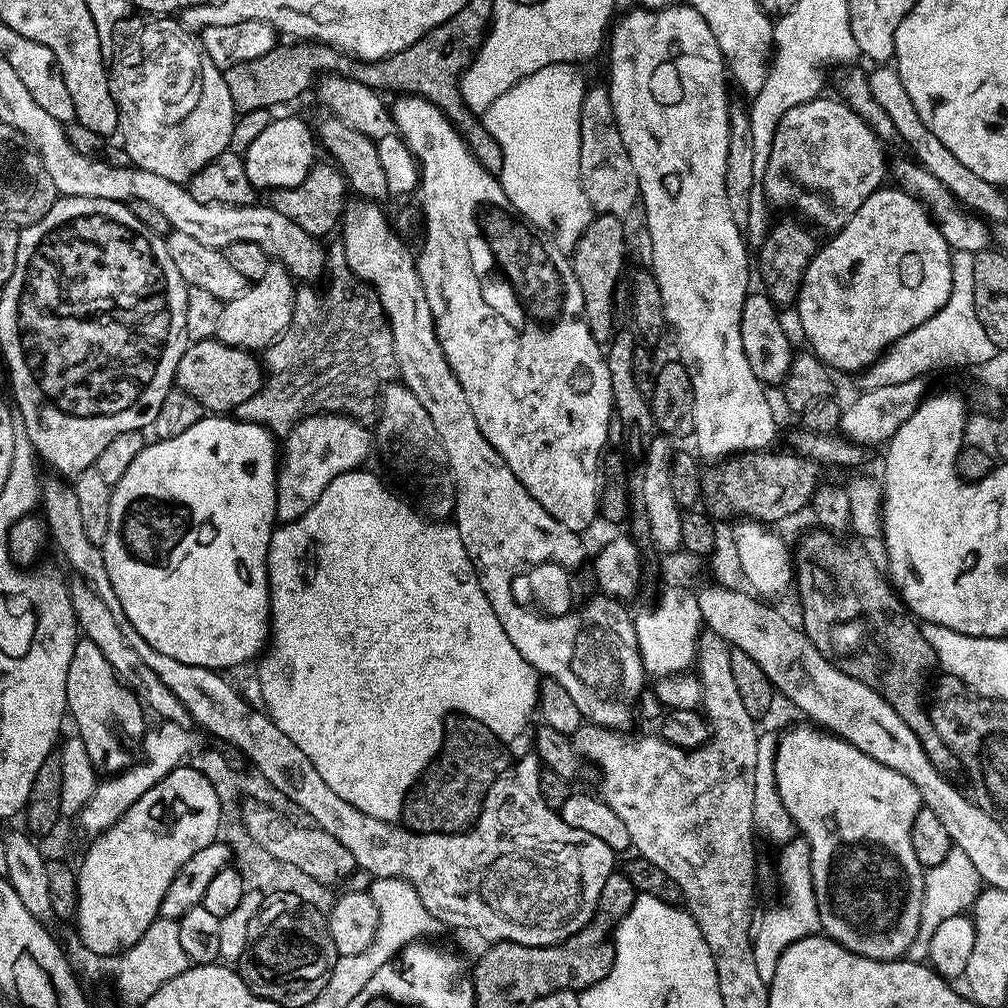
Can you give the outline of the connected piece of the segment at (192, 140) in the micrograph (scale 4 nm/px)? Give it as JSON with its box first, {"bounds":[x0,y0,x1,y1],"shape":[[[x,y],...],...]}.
{"bounds":[108,14,238,185],"shape":[[[168,14],[129,15],[117,26],[112,37],[114,48],[110,53],[108,81],[120,115],[118,136],[124,139],[122,149],[135,167],[170,178],[170,182],[187,185],[198,170],[229,151],[231,145],[228,143],[232,140],[238,113],[223,71],[210,62],[200,45],[199,35],[183,28],[179,19]]]}

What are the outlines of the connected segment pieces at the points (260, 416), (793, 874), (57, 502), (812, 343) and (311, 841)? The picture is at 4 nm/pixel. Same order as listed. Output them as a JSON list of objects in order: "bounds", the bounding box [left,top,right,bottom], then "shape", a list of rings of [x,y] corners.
[{"bounds":[235,246,398,437],"shape":[[[336,246],[336,248],[329,247],[326,252],[326,281],[328,285],[325,286],[321,292],[315,292],[313,285],[308,282],[301,283],[294,294],[294,310],[292,311],[292,321],[286,331],[280,335],[280,338],[274,343],[268,345],[266,355],[263,357],[262,364],[266,369],[264,378],[264,385],[258,390],[258,394],[254,394],[254,398],[246,398],[246,402],[242,402],[242,406],[238,406],[235,410],[235,415],[241,420],[257,424],[263,428],[267,428],[269,432],[275,434],[277,437],[287,437],[290,429],[297,424],[299,420],[303,420],[305,416],[318,416],[322,412],[335,412],[349,416],[351,420],[356,420],[358,423],[365,426],[371,425],[377,419],[378,409],[380,406],[380,397],[385,387],[397,379],[398,369],[396,367],[396,351],[394,350],[394,334],[390,330],[390,322],[384,313],[382,302],[378,298],[378,294],[372,287],[360,280],[348,268],[348,263],[344,257],[343,247]]]},{"bounds":[752,838,822,984],"shape":[[[795,838],[783,845],[780,852],[780,884],[784,887],[784,904],[776,904],[764,917],[759,917],[752,937],[754,950],[754,966],[758,966],[758,974],[762,982],[771,984],[774,970],[778,970],[778,958],[794,942],[819,933],[822,928],[822,913],[818,907],[818,889],[812,881],[810,870],[810,846],[807,840]]]},{"bounds":[40,483,124,620],"shape":[[[71,483],[48,484],[40,489],[40,504],[42,505],[42,519],[47,527],[51,547],[60,551],[60,556],[73,568],[75,575],[85,580],[98,597],[102,598],[106,607],[116,620],[124,620],[122,602],[118,602],[118,594],[114,594],[114,586],[110,586],[110,576],[106,574],[106,564],[100,553],[101,547],[86,538],[86,530],[82,527],[82,514],[78,511],[76,489]]]},{"bounds":[794,186,952,373],"shape":[[[881,186],[877,192],[870,194],[870,198],[866,198],[866,202],[862,202],[862,206],[858,206],[858,214],[854,214],[854,218],[850,218],[850,222],[846,222],[846,226],[829,239],[832,241],[825,248],[823,245],[812,257],[800,287],[800,297],[797,298],[794,305],[794,312],[800,315],[800,328],[804,331],[805,338],[808,339],[807,347],[815,352],[816,357],[823,364],[827,364],[829,368],[837,373],[856,371],[856,373],[859,373],[861,369],[887,352],[894,342],[898,342],[898,338],[910,334],[910,330],[914,330],[918,326],[922,326],[922,322],[926,322],[926,318],[934,318],[934,314],[938,314],[938,310],[942,310],[942,306],[946,306],[946,302],[950,298],[952,252],[948,247],[948,243],[944,241],[942,234],[938,234],[936,224],[932,221],[932,217],[928,215],[925,205],[919,204],[910,194],[901,192],[899,187],[888,187]]]},{"bounds":[239,798,357,886],"shape":[[[255,798],[245,799],[243,803],[245,804],[240,808],[239,819],[245,830],[249,832],[250,838],[279,861],[290,862],[291,865],[298,866],[303,873],[310,874],[318,882],[329,886],[336,886],[339,880],[344,880],[351,872],[357,871],[350,850],[346,850],[346,846],[342,846],[338,838],[326,834],[326,830],[309,826],[307,823],[296,825],[294,821],[287,820],[283,811],[269,807]]]}]

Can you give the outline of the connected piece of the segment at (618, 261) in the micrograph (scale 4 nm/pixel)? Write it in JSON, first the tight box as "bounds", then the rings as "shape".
{"bounds":[570,215,624,333],"shape":[[[593,215],[583,226],[582,234],[576,240],[576,249],[570,252],[574,278],[578,278],[578,286],[582,288],[584,316],[595,333],[599,333],[600,324],[612,316],[612,291],[624,268],[624,224],[618,216]]]}

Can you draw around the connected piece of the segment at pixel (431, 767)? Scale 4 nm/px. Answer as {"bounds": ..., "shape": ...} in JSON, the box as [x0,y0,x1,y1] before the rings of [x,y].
{"bounds":[400,714,510,834],"shape":[[[459,714],[449,716],[444,721],[444,741],[439,756],[433,758],[406,794],[400,815],[403,827],[411,832],[426,834],[463,831],[460,810],[470,810],[470,802],[474,800],[470,788],[470,772],[498,770],[498,774],[494,774],[494,779],[498,779],[510,763],[510,755],[504,748],[507,748],[505,741],[497,738],[482,722]]]}

